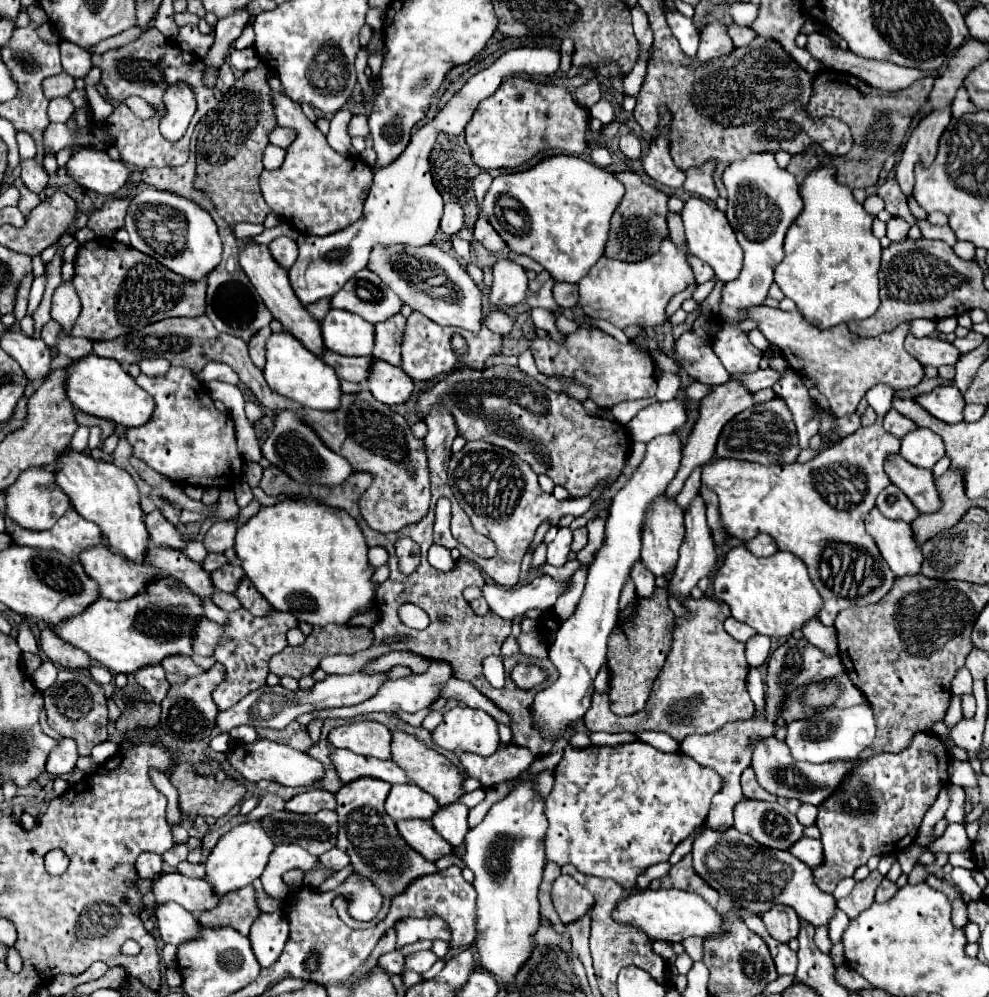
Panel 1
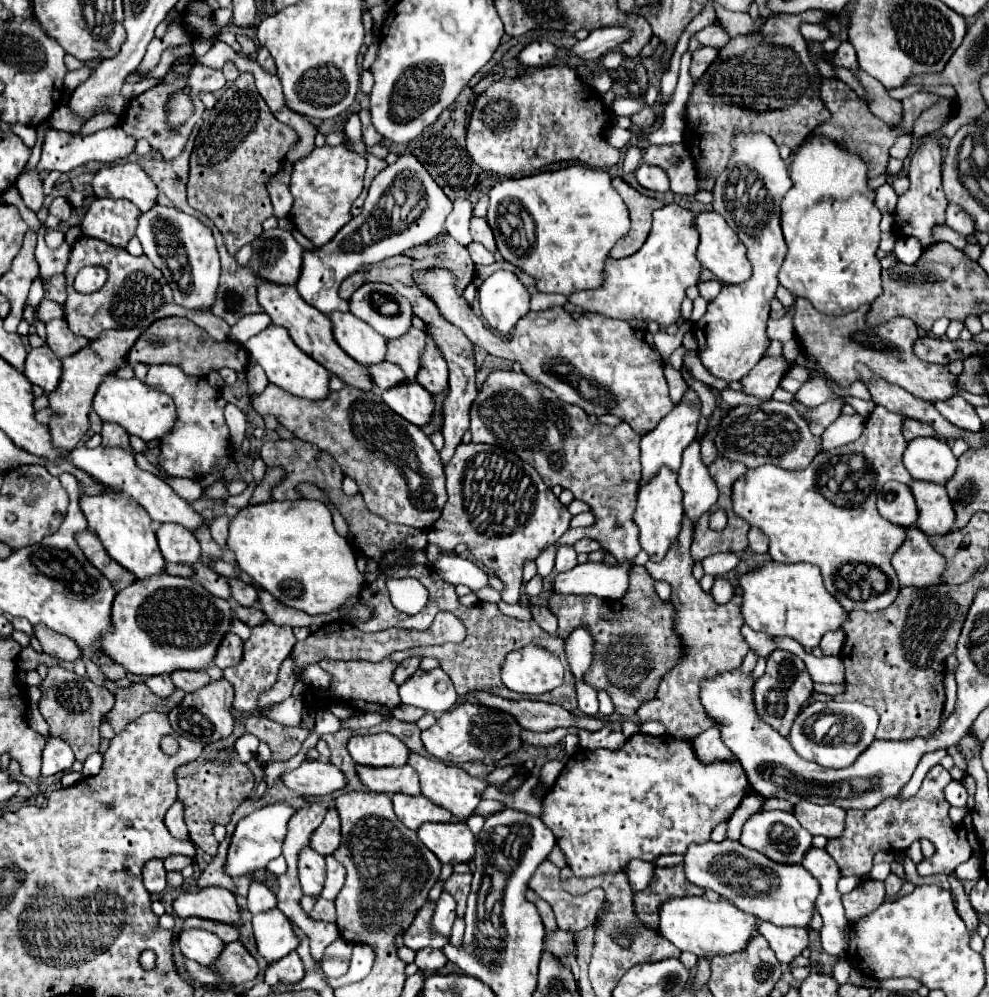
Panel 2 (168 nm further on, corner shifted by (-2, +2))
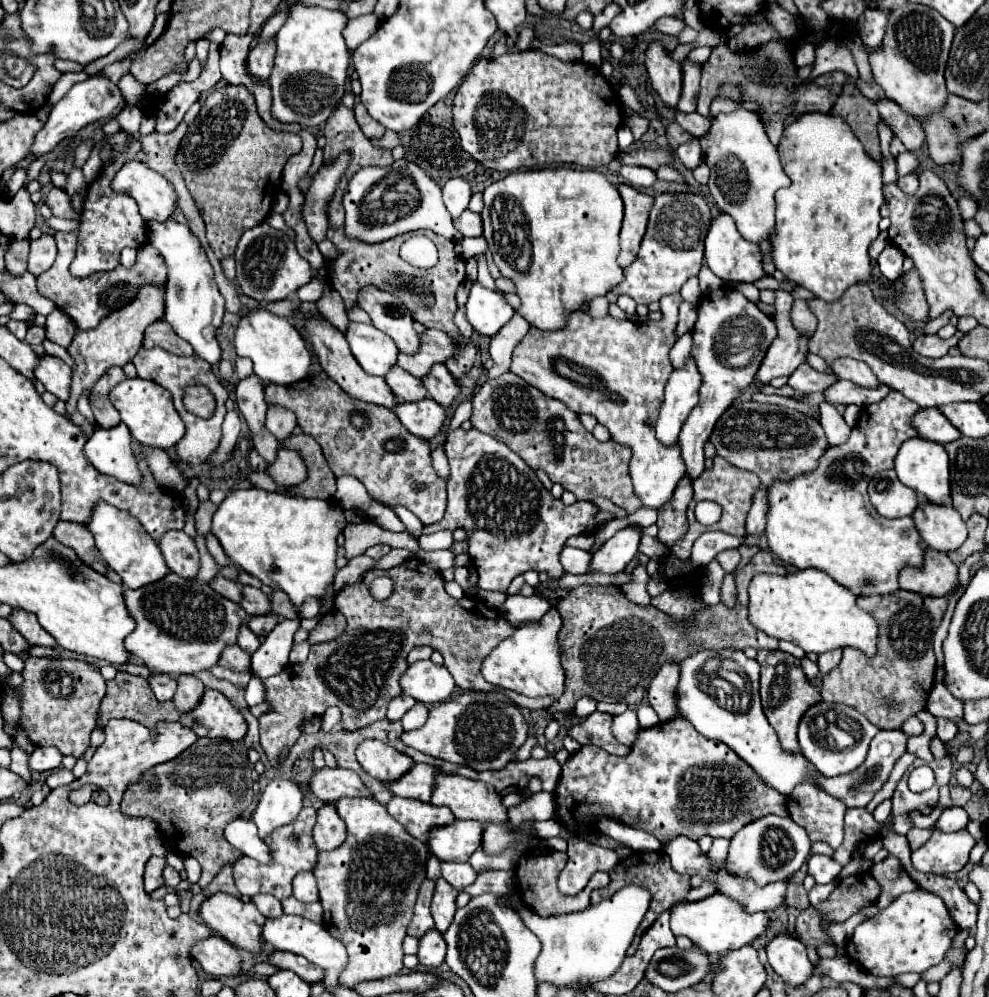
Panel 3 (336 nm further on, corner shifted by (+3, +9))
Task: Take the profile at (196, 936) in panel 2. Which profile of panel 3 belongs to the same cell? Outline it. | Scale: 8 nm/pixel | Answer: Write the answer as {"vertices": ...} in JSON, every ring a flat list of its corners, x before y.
{"vertices":[[214,935,204,941,198,941,192,947,194,959,202,965,202,969,216,977,238,977,242,973,242,959,234,945,226,943,226,939]]}

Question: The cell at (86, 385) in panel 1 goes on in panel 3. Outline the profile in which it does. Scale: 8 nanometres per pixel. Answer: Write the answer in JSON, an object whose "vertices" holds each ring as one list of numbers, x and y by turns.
{"vertices":[[140,377,126,379,110,391,110,401,118,409,122,423,128,425,132,437,142,445,168,451,184,437,186,429,184,429,180,415,176,413,176,409,172,405,172,395,158,383,152,383,152,381,146,381]]}

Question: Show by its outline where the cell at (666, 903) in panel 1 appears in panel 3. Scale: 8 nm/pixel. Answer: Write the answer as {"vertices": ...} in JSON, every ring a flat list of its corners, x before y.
{"vertices":[[716,893,696,903,684,903,684,905,672,907,670,927,676,937,678,935,690,937,710,957,720,957,720,955,726,955,728,951,750,945,754,939,764,935,770,927,770,917,768,913,746,913,738,901,722,893]]}

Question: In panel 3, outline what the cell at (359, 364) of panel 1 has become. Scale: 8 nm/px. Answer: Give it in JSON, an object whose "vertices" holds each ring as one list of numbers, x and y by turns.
{"vertices":[[398,365,390,369,390,373,386,375,386,383,390,385,390,389,398,397,398,401,416,403,416,401,422,401,422,399,428,397,428,391,422,385,422,381,416,379,416,377,412,377,412,375,408,375]]}

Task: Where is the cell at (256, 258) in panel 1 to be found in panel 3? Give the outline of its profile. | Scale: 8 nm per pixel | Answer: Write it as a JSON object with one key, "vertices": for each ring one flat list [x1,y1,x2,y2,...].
{"vertices":[[300,313,296,315,294,319,294,325,298,327,298,331,302,333,302,337,306,337,312,345,314,345,314,351,316,351,316,359,318,363,322,365,322,369,348,393,352,395,354,399,358,401,364,401,364,403,374,403,374,405,380,405,380,407,386,407,386,409,394,409,398,405,398,399,394,397,394,393,390,391,388,383,384,379,378,379,378,377,370,377,366,375,366,371,362,371,362,367,358,367,358,361,354,359,354,355,350,355,350,347,346,347,346,339,344,335,330,323,326,321,324,317,302,317]]}

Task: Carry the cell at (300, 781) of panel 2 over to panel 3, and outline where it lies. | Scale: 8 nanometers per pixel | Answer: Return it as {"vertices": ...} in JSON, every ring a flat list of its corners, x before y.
{"vertices":[[324,767,322,771,316,771,310,789,322,803,338,803,338,799,344,797,372,797,362,779,354,771,342,767]]}

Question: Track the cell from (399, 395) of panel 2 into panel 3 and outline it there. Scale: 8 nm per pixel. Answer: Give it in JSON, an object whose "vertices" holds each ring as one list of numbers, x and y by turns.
{"vertices":[[424,399,418,403,400,403,392,411,412,435,426,441,434,439,446,421,444,407,434,403,432,399]]}

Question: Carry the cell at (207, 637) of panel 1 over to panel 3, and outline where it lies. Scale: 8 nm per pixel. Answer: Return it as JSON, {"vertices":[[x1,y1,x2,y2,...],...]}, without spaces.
{"vertices":[[230,645,224,649,218,665,230,669,230,671,248,671,250,669,250,655,242,651,238,645]]}

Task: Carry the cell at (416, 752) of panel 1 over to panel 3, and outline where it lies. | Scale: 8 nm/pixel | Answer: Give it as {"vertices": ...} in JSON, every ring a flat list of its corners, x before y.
{"vertices":[[438,775,430,803,448,807,456,819,472,819,482,825,508,821,508,809,494,787,458,775]]}

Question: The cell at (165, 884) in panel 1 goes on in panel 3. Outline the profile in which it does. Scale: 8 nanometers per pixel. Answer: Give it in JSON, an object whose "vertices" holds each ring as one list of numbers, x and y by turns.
{"vertices":[[216,893,202,903,200,917,234,947,262,953,262,921,266,917,260,915,254,903,242,903,232,895]]}

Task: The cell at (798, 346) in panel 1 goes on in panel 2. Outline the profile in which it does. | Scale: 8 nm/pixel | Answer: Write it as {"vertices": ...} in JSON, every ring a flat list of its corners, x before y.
{"vertices":[[805,298,795,300,795,316,793,316,793,330,799,342,799,348,803,354,815,358,815,362,825,370,825,374,835,382,837,388,849,388,855,380,859,380,859,374,855,370,857,364,865,364,875,376,883,378,889,384,897,384,909,394,927,400,927,402,937,402,937,400,947,400,955,394,955,382,953,376,949,374,947,366,939,364,929,364,919,360,913,354,913,342,915,336,919,334,919,328,911,318,893,318,885,326,871,328,865,324,865,314,869,306,861,306,855,310,855,314,847,316,825,316,819,314]]}

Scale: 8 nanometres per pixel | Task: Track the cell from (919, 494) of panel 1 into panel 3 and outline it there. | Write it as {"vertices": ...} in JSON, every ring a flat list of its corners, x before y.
{"vertices":[[922,501,914,511,914,523,922,541,940,553,952,553,966,541,966,523,950,505,932,505]]}

